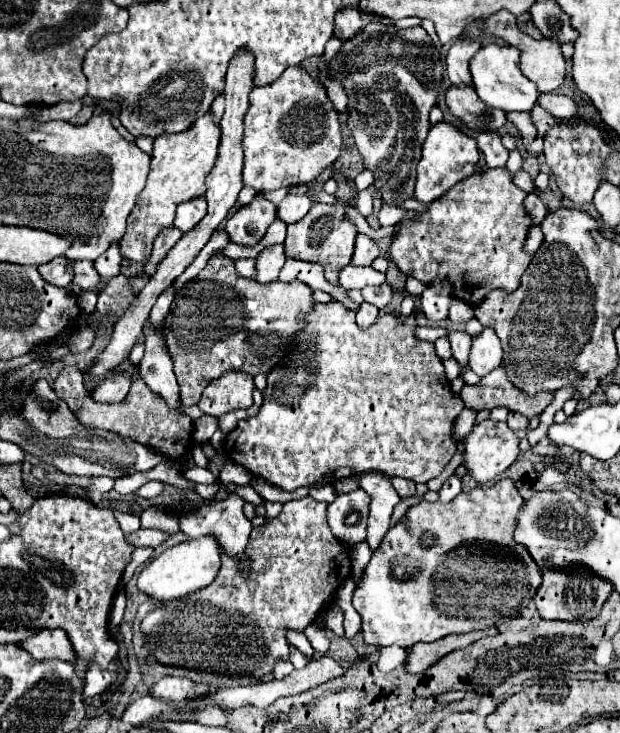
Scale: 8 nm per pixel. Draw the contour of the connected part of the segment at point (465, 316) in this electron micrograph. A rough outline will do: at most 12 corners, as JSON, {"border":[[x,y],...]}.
{"border":[[454,297],[450,305],[452,321],[468,321],[474,317],[472,307]]}

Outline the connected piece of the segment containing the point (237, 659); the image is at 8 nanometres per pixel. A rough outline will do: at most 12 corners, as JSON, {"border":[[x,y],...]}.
{"border":[[284,503],[148,615],[160,663],[260,679],[342,581],[326,503]]}

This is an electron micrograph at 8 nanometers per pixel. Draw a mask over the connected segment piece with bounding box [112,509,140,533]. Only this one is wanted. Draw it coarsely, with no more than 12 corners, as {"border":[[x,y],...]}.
{"border":[[112,509],[124,533],[140,529],[140,517]]}

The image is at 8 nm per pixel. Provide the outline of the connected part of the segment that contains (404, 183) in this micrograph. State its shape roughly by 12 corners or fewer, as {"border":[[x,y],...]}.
{"border":[[370,23],[326,75],[392,205],[416,165],[444,65],[424,29]]}

